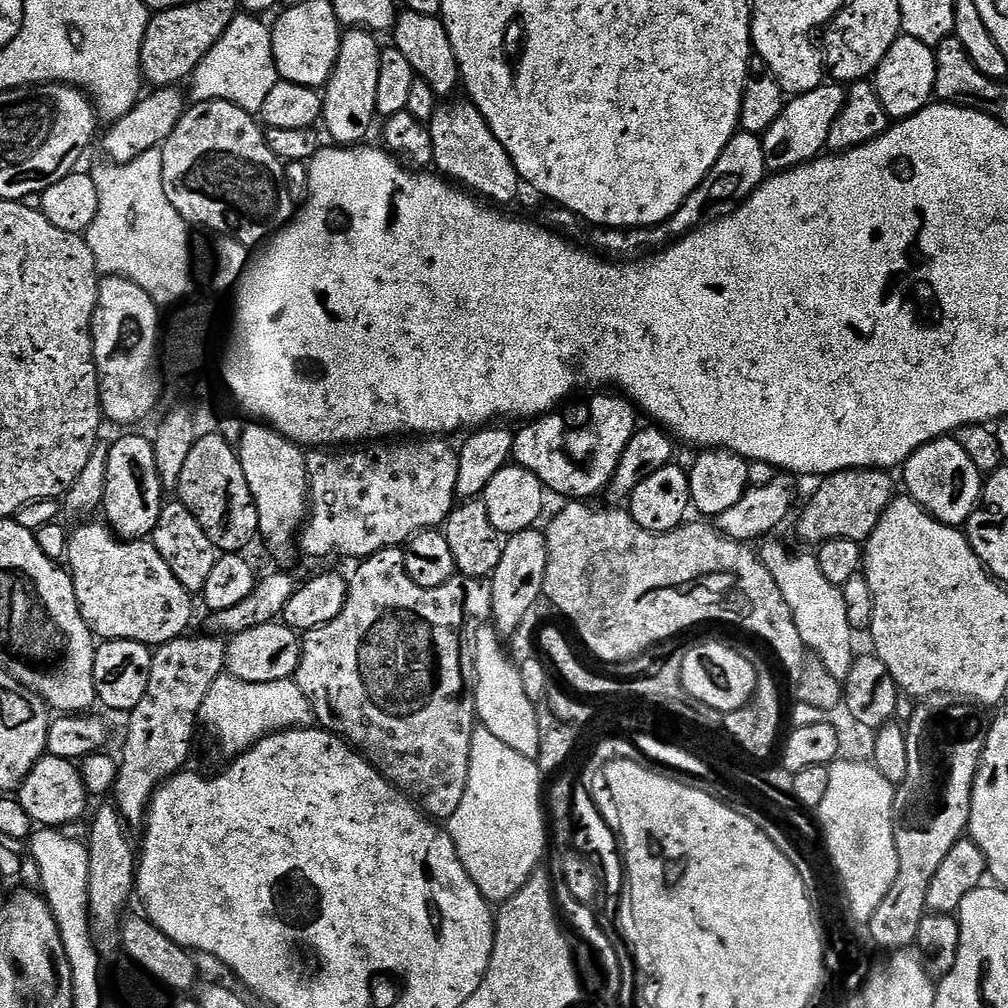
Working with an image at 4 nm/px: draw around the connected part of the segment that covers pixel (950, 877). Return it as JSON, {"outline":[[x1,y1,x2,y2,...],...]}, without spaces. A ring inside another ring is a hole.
{"outline":[[962,838,946,854,942,866,938,866,938,874,934,874,934,882,930,882,930,890,926,890,928,903,926,914,919,924,917,949,925,960,928,973,934,978,947,976,957,962,958,946,960,945,960,923,954,917,938,916,932,912,959,913,965,907,974,889,981,887,986,880,986,865,980,847,970,838]]}

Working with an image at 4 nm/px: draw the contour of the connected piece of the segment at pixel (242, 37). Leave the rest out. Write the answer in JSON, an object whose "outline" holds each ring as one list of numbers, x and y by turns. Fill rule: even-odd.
{"outline":[[245,12,236,16,222,38,193,72,190,85,191,99,195,103,229,101,247,112,259,113,267,95,280,81,274,62,271,27,260,20,263,19]]}

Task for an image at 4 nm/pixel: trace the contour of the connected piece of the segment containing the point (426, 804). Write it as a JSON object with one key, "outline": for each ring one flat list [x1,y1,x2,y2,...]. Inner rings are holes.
{"outline":[[387,548,378,554,361,559,356,573,348,580,348,597,346,606,334,622,321,628,315,628,303,633,300,649,300,665,294,677,297,686,306,694,306,702,310,702,315,723,325,732,333,732,341,740,347,742,355,751,359,752,368,763,383,774,384,779,392,787,404,793,421,812,427,814,433,821,447,822,461,805,467,784,468,759,471,750,471,734,477,726,475,702,475,673,473,653,464,652,462,638,464,636,464,622,474,620,475,625,485,625,491,621,493,610,493,586,491,579,461,576,459,574,448,579,446,583,438,584,434,588,423,588,415,584,404,568,404,553,400,548]]}

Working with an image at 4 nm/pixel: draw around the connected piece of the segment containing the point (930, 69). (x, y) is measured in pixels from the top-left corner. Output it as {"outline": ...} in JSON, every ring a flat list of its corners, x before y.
{"outline":[[901,34,892,43,886,58,874,73,876,96,889,118,905,120,927,108,936,91,936,53,930,45,924,45,917,38]]}

